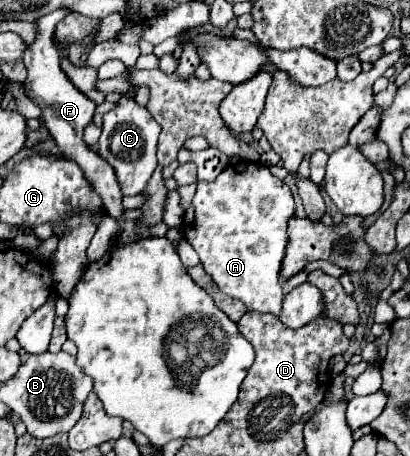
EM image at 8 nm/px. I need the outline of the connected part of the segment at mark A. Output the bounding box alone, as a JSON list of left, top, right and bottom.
[181,161,295,315]

